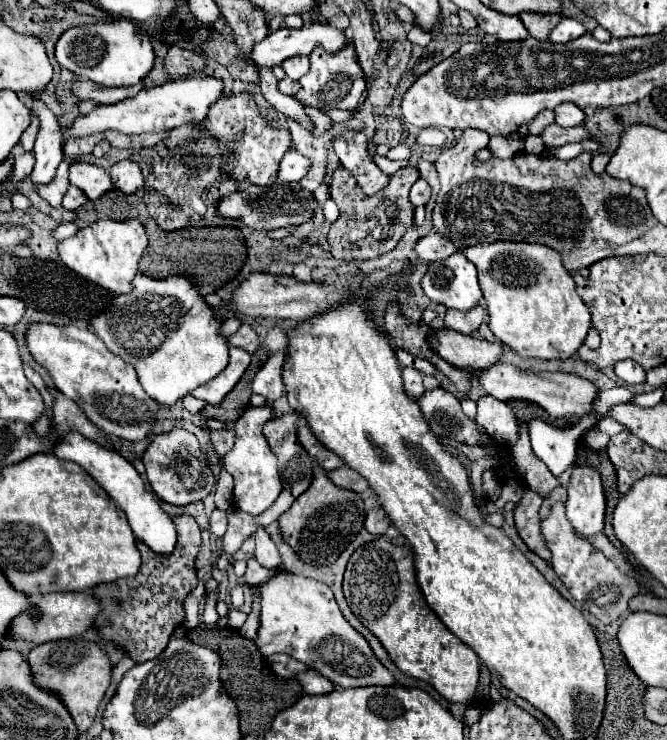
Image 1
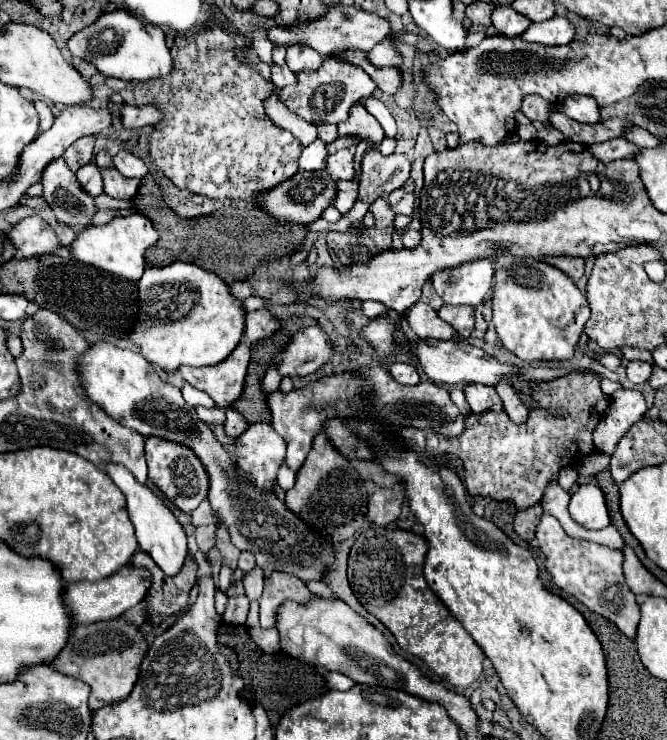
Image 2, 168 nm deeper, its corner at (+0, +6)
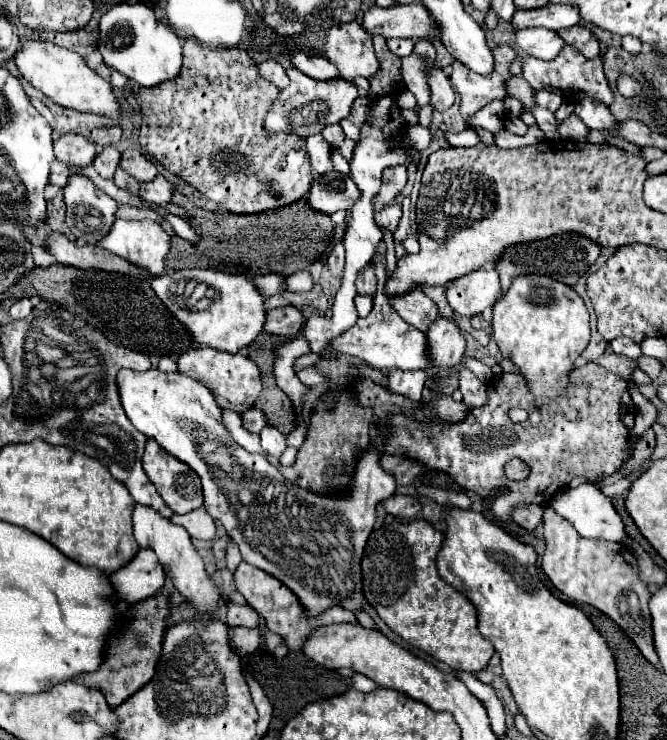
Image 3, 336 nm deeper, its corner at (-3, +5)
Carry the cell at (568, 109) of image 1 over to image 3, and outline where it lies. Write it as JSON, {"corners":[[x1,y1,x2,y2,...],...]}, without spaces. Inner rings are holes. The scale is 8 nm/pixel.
{"corners":[[581,99,575,103,575,113,581,117,581,121,587,125,587,129,613,129,619,123,611,115,609,107,595,99]]}

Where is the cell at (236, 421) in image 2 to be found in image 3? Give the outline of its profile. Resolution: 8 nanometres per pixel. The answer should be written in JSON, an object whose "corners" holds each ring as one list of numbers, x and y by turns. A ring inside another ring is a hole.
{"corners":[[247,409,247,413,241,415,243,417,243,425,253,431,253,433,259,433,265,425,267,425,267,419,265,419,265,413,259,411,259,409]]}

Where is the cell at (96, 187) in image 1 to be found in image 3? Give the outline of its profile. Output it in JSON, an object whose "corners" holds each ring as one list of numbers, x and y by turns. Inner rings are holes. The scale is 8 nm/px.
{"corners":[[157,175,155,181,149,181,149,183,141,183,141,199,149,201,149,203,155,203,155,205,167,205,173,197,173,191,175,187,163,177,163,175]]}

